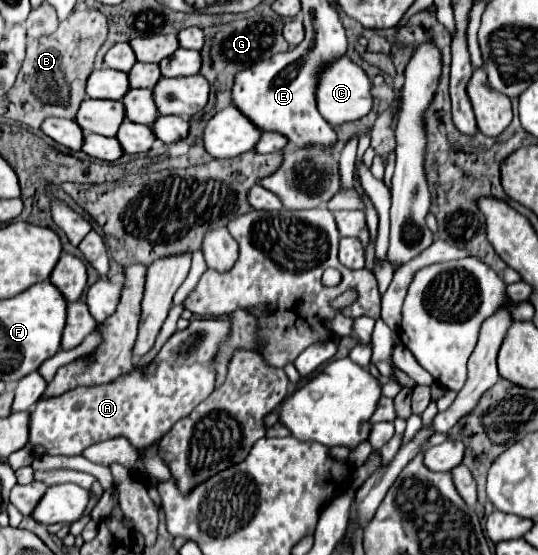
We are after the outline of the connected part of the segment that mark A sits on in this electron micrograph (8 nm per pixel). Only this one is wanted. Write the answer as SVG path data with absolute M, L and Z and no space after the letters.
M194 318L190 320L190 328L178 330L174 336L168 338L168 342L162 346L156 360L146 370L134 370L128 376L122 376L120 380L96 388L76 388L72 392L66 392L56 398L38 400L36 408L30 416L30 444L46 448L48 454L64 454L64 456L76 456L82 454L88 446L98 444L102 440L110 440L116 436L126 436L130 444L138 450L148 448L150 444L158 442L180 418L188 416L202 400L206 400L214 390L214 356L218 352L220 340L224 340L230 332L230 320L228 318Z

